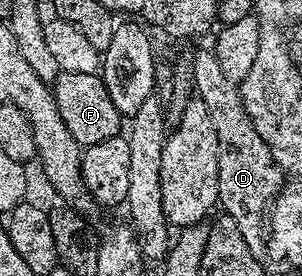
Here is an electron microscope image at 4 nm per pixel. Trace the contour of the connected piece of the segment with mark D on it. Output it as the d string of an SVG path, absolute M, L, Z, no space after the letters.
M210 49L203 50L195 58L195 90L198 101L209 108L209 120L217 128L217 180L219 181L218 205L237 224L249 252L260 260L266 259L267 240L265 227L269 222L271 203L285 185L285 175L273 160L269 144L261 140L249 112L245 112L240 87L221 69L217 56Z

